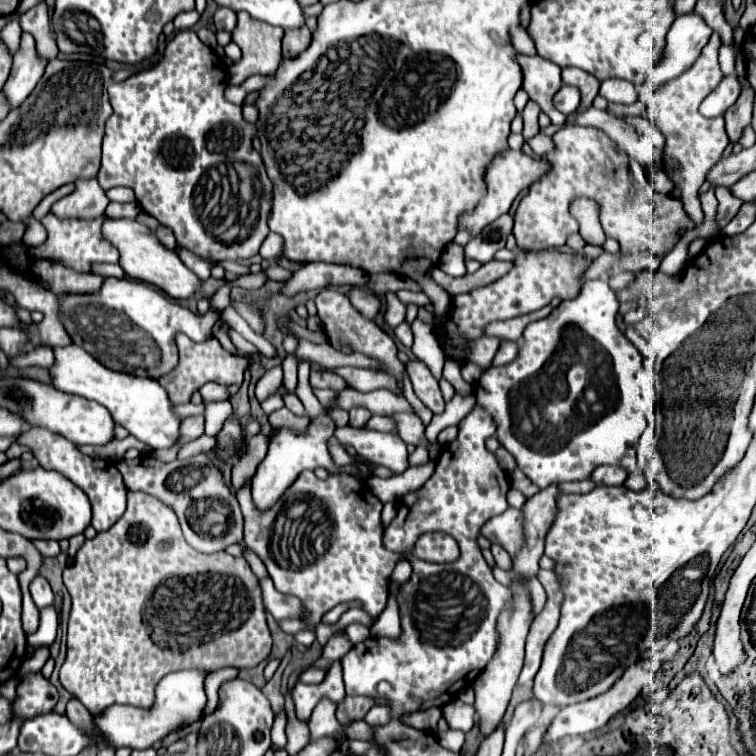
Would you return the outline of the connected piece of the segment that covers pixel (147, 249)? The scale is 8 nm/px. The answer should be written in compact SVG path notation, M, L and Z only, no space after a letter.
M104 218L102 234L120 252L118 264L122 266L126 276L154 284L172 298L190 298L198 292L198 286L200 286L198 276L182 264L176 252L164 248L160 240L156 238L156 234L148 230L146 226L138 224L136 220L128 220L128 218Z

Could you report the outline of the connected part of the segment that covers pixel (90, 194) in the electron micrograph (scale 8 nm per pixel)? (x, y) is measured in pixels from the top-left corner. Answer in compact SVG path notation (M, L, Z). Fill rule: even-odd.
M78 180L74 194L58 200L50 212L56 214L56 218L74 218L74 220L86 220L86 218L100 218L108 206L108 196L100 188L98 180Z

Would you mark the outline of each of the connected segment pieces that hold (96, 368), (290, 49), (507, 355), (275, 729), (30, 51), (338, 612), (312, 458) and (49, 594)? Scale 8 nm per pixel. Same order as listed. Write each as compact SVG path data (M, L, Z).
M68 344L68 346L54 348L54 364L50 366L50 380L52 386L62 392L94 400L104 408L108 408L114 424L124 426L132 436L150 444L154 450L170 448L180 436L182 418L178 418L172 412L172 404L168 402L166 390L156 380L114 372L102 366L100 362L96 362L80 346Z
M300 26L300 28L294 28L294 30L288 30L282 38L282 56L284 58L292 58L296 54L300 54L302 50L306 50L310 46L310 30L308 26Z
M504 340L500 350L496 352L496 356L492 360L492 366L504 366L504 364L512 362L516 358L516 354L518 354L518 344L510 342L510 340Z
M283 709L279 714L276 715L271 729L272 743L281 748L283 748L287 743L287 737L285 734L286 722L286 711Z
M22 34L20 48L14 54L10 78L4 86L4 94L8 96L8 100L12 102L14 108L20 106L20 102L24 102L30 96L30 92L34 90L34 86L42 78L46 64L48 64L48 60L40 58L38 52L36 52L34 36Z
M353 601L353 602L347 602L347 603L341 603L337 605L335 608L330 610L322 620L326 622L326 624L334 624L334 622L337 622L341 615L350 608L360 608L361 603L359 601Z
M324 414L320 418L314 418L308 432L300 434L300 436L296 436L288 428L280 428L274 434L272 442L270 442L266 458L260 462L260 466L258 466L258 470L256 470L256 474L252 478L252 498L254 498L256 508L266 510L268 506L272 506L272 502L276 502L276 498L280 498L280 494L284 494L284 490L296 480L296 476L302 470L314 470L318 466L324 466L328 472L348 472L348 474L356 476L354 466L336 468L332 458L330 458L326 442L328 442L328 438L332 438L334 430L336 430L336 426L334 426L334 422L332 422L332 418L328 414Z
M36 576L30 582L30 594L32 594L38 608L54 604L54 592L52 592L52 588L50 588L50 584L48 584L48 580L44 576Z

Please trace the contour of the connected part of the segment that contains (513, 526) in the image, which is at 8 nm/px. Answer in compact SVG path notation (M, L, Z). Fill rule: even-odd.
M508 508L504 514L490 518L482 526L480 534L488 538L490 544L500 544L510 556L514 556L524 542L520 512L516 508Z

